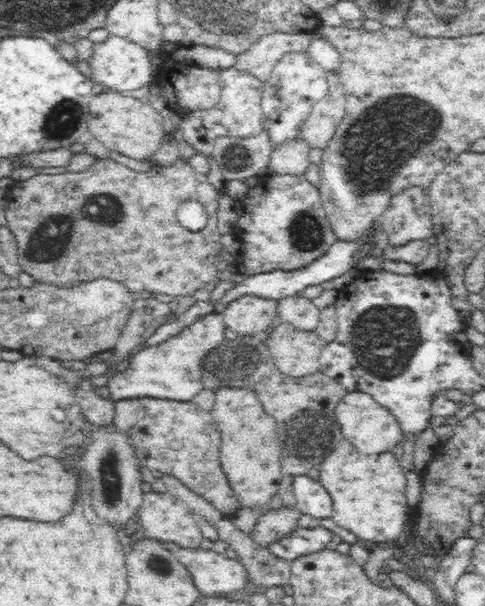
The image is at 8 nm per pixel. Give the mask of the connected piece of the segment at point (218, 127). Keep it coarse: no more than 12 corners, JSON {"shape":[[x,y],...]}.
{"shape":[[238,68],[218,72],[210,110],[182,117],[180,132],[212,158],[216,138],[266,129],[264,82]]}

